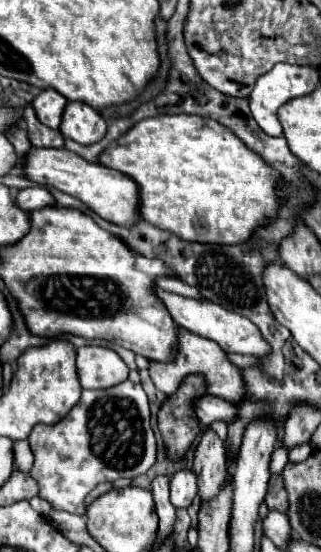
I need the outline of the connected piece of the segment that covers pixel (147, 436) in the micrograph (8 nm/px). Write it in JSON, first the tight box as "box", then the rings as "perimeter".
{"box":[28,381,156,515],"perimeter":[[[124,381],[110,389],[82,391],[82,397],[70,413],[56,425],[36,425],[28,437],[30,449],[34,453],[34,467],[30,475],[38,481],[40,497],[46,499],[54,509],[84,515],[84,497],[104,481],[134,479],[144,475],[156,461],[156,439],[150,429],[150,409],[148,397],[140,383]]]}

